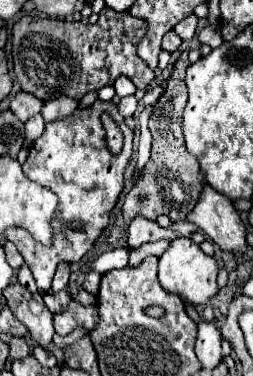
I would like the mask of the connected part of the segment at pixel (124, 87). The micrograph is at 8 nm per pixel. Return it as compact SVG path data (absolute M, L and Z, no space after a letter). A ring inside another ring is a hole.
M119 77L115 83L113 83L113 87L115 87L115 91L117 91L117 95L119 97L127 97L127 95L135 95L135 87L133 87L133 83L131 83L131 79L127 79L127 77Z

